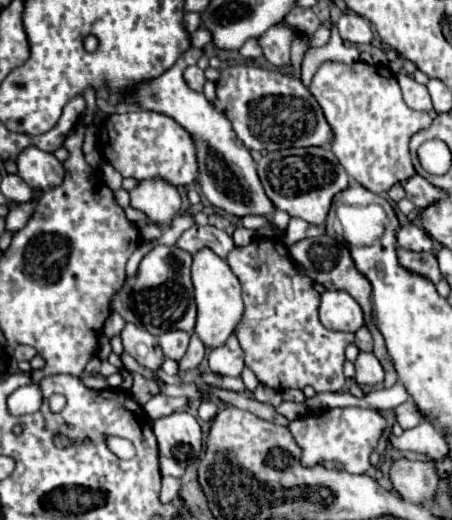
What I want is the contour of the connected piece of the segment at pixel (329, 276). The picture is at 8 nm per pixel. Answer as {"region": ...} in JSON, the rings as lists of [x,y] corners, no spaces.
{"region":[[[325,234],[325,236],[317,236],[317,238],[303,238],[303,240],[295,242],[295,244],[289,246],[289,252],[291,252],[293,260],[295,260],[299,266],[303,266],[305,274],[309,274],[315,282],[323,284],[327,290],[345,290],[345,292],[349,292],[349,294],[351,294],[351,296],[361,304],[361,308],[363,308],[363,312],[365,312],[365,324],[367,324],[367,328],[371,330],[373,340],[375,340],[373,354],[375,354],[375,356],[383,362],[383,366],[385,366],[385,382],[383,382],[383,386],[385,386],[385,388],[391,388],[391,386],[397,382],[397,376],[395,376],[393,364],[391,364],[391,360],[389,360],[389,356],[387,356],[387,348],[385,348],[383,336],[381,336],[381,332],[377,330],[377,326],[375,326],[375,322],[373,322],[373,308],[371,308],[371,282],[369,282],[369,280],[367,280],[367,278],[357,270],[353,258],[351,258],[349,248],[347,248],[343,242],[339,242],[337,238],[331,238],[331,236]]]}

